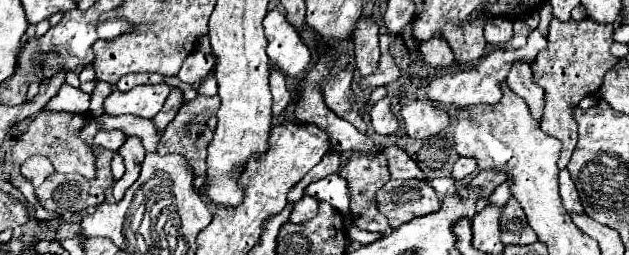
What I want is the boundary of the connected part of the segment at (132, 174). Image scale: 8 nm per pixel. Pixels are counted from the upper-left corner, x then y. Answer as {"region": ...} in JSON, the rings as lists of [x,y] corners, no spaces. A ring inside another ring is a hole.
{"region":[[[128,136],[124,140],[124,144],[118,148],[118,154],[122,156],[124,160],[124,166],[126,166],[126,172],[120,180],[114,182],[114,188],[112,188],[112,196],[114,200],[122,200],[124,192],[136,182],[138,174],[140,174],[140,164],[144,160],[144,148],[142,148],[142,140],[138,140],[136,136]]]}

